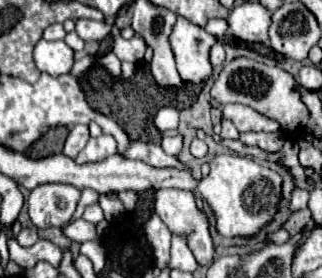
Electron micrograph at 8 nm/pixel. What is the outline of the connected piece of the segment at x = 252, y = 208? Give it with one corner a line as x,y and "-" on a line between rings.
219,154
211,160
211,174
195,180
199,186
199,194
203,200
211,206
213,214
217,216
217,232
221,236
243,236
243,238
253,238
261,232
263,226
267,226
273,216
279,210
281,204
281,176
251,158
243,158
237,154

